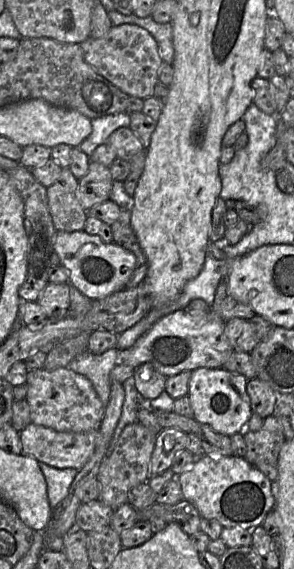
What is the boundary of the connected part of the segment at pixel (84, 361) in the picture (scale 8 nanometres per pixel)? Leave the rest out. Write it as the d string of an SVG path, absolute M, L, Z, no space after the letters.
M111 349L99 355L87 351L74 358L67 367L91 381L105 407L110 399L110 373L117 365L116 360L120 351Z

